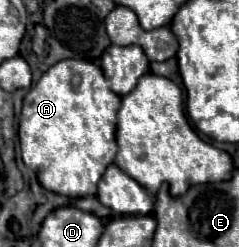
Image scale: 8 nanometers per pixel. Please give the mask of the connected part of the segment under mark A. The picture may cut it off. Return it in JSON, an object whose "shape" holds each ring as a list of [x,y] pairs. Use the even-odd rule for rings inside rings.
{"shape":[[[63,59],[55,63],[55,67],[47,69],[23,99],[23,111],[19,117],[19,145],[23,163],[33,169],[39,177],[39,183],[53,193],[67,197],[95,195],[95,187],[103,171],[113,163],[117,153],[115,125],[119,105],[121,97],[111,91],[111,83],[107,83],[101,67],[94,61]]]}

